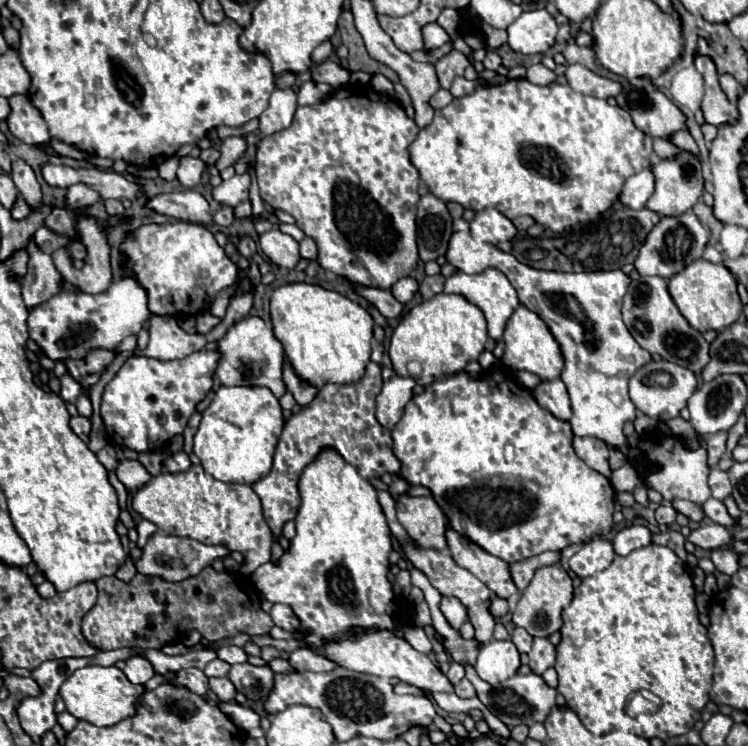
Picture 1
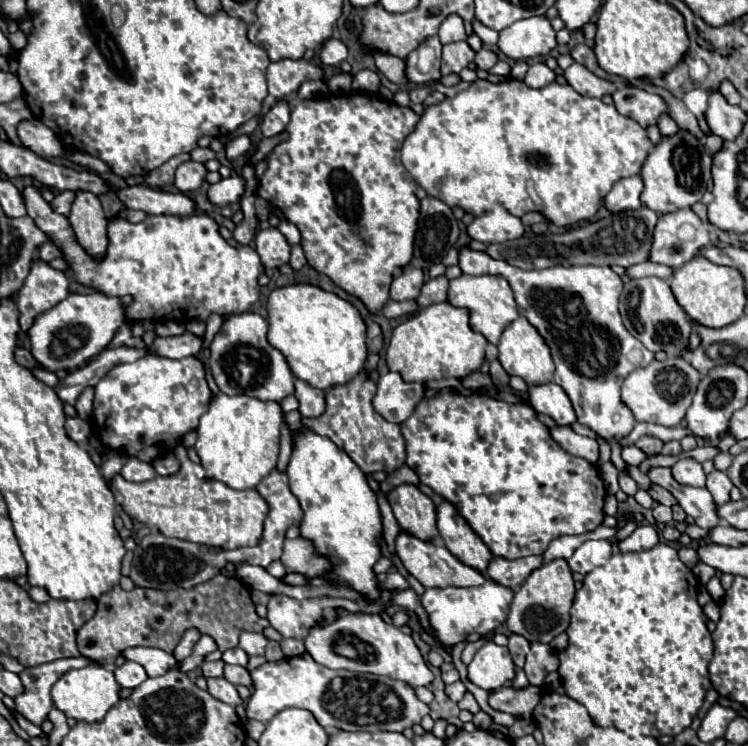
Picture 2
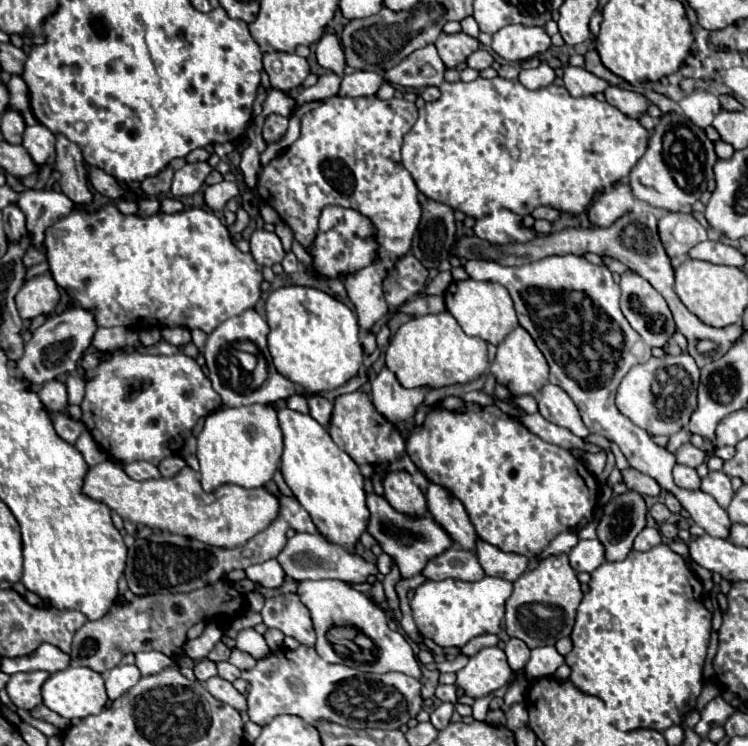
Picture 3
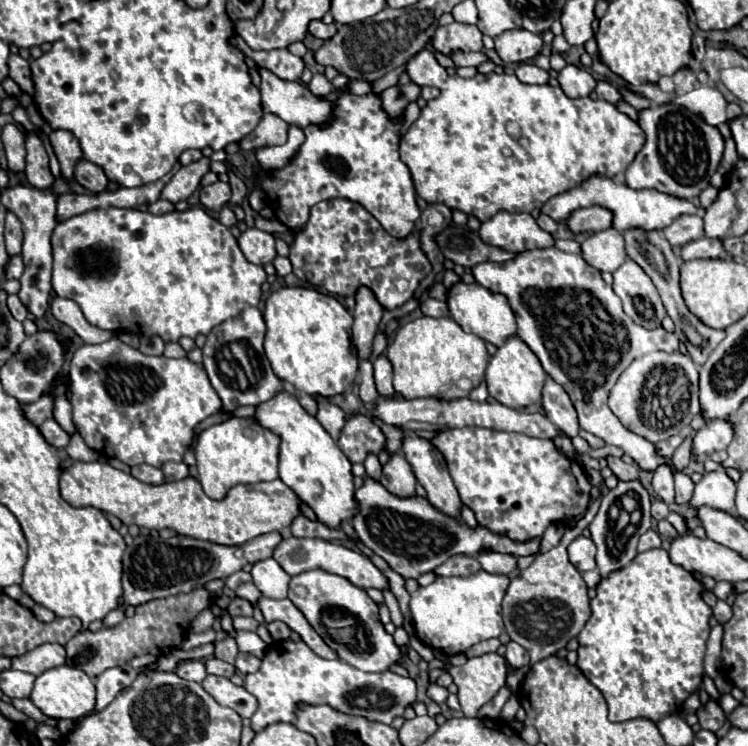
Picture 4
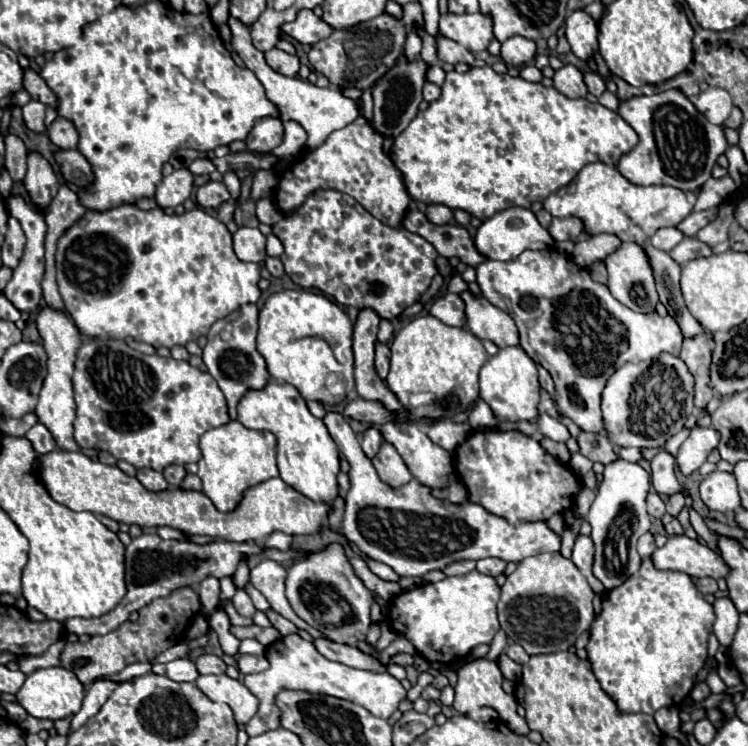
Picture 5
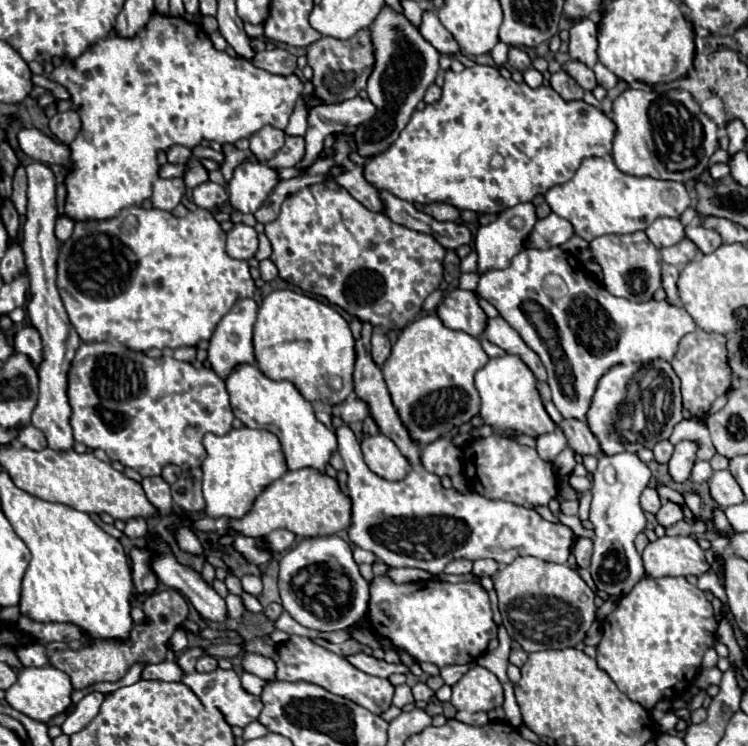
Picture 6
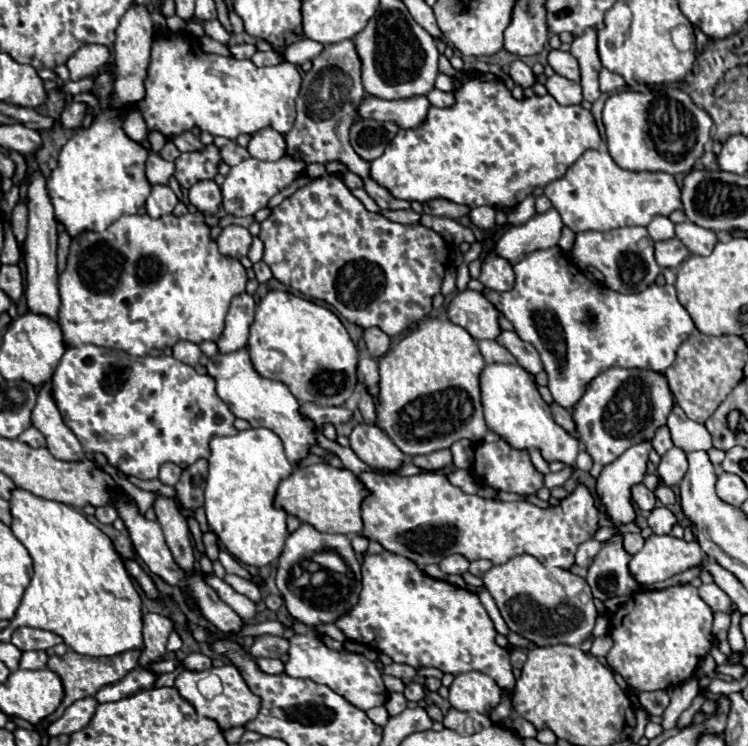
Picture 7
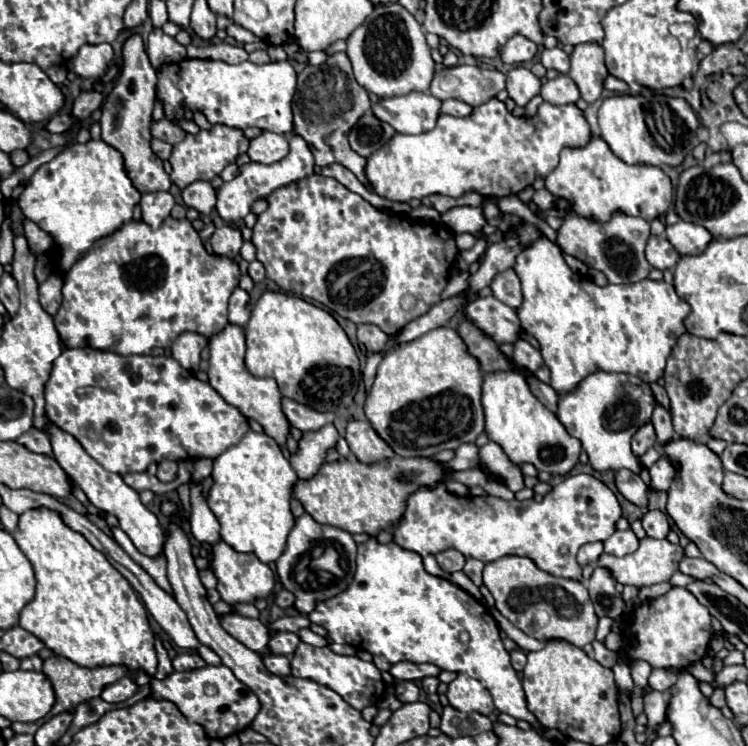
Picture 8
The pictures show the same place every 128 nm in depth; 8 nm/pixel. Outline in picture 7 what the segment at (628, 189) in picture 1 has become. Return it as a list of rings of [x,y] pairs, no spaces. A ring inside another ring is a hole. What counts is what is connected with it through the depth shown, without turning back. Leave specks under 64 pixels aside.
[[[550,208],[544,214],[534,214],[524,226],[514,226],[506,230],[496,242],[496,252],[504,256],[510,264],[516,264],[522,256],[534,250],[548,250],[558,244],[562,234],[562,218]]]

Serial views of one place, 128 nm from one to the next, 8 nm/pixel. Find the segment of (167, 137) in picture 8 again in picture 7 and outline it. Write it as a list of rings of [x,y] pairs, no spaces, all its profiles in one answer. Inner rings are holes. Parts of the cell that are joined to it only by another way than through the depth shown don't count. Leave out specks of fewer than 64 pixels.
[[[184,132],[184,134],[176,136],[174,144],[178,146],[180,152],[200,152],[200,150],[204,150],[202,142],[192,132]]]

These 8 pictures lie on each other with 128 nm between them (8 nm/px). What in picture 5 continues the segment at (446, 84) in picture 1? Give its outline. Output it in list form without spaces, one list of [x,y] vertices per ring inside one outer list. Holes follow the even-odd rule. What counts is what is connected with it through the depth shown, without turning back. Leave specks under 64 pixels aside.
[[[444,14],[440,16],[440,34],[444,38],[450,38],[464,48],[468,48],[472,54],[478,54],[488,48],[492,34],[492,20],[488,16],[476,14]]]

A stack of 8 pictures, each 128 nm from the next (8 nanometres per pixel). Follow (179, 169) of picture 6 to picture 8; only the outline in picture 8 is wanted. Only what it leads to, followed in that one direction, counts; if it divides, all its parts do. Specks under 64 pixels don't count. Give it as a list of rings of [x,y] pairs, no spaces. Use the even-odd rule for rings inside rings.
[[[130,34],[122,46],[122,70],[116,86],[112,92],[106,96],[104,106],[102,106],[102,116],[100,116],[100,126],[102,126],[102,140],[114,146],[118,152],[124,156],[124,164],[128,170],[128,176],[132,178],[134,186],[146,194],[146,192],[156,192],[156,190],[168,190],[172,186],[164,162],[152,152],[150,140],[150,124],[152,124],[152,108],[156,100],[156,70],[152,68],[148,60],[148,52],[144,46],[144,40],[140,34]]]

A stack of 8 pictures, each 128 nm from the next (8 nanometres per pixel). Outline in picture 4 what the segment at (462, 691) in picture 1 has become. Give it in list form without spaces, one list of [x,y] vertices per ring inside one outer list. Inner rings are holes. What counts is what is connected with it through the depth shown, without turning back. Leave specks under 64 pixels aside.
[[[430,684],[430,688],[428,688],[428,696],[436,702],[436,704],[444,704],[446,702],[446,698],[448,698],[448,688],[444,688],[444,686],[438,686],[438,684]]]

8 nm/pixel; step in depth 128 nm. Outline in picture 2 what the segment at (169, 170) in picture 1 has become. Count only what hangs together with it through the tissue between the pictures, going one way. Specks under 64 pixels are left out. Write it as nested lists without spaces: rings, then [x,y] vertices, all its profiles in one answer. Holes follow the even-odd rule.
[[[190,154],[174,156],[174,158],[168,160],[166,164],[162,164],[160,168],[148,172],[148,174],[146,174],[146,184],[148,184],[148,186],[158,186],[158,188],[168,186],[168,184],[174,184],[174,172],[176,172],[176,168],[178,168],[182,162],[186,162],[188,158],[190,158]]]

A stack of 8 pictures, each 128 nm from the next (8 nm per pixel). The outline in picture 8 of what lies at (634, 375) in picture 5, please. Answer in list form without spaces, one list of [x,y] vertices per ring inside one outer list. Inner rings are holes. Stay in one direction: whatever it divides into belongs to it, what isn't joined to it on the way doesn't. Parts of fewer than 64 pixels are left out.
[[[598,370],[584,378],[574,392],[560,396],[558,420],[574,438],[582,442],[582,448],[586,450],[594,470],[618,472],[620,468],[628,468],[639,475],[641,464],[630,450],[630,440],[640,426],[650,424],[654,408],[656,398],[650,390],[650,384],[642,382],[638,376]]]

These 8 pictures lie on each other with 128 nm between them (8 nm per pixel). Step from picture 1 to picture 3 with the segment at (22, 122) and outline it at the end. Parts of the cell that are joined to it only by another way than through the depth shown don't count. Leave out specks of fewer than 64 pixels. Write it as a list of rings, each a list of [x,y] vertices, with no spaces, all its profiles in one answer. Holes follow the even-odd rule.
[[[42,124],[26,126],[22,146],[30,152],[30,156],[34,158],[36,164],[44,166],[44,164],[54,162],[54,144],[56,144],[54,134],[48,128],[44,128]]]

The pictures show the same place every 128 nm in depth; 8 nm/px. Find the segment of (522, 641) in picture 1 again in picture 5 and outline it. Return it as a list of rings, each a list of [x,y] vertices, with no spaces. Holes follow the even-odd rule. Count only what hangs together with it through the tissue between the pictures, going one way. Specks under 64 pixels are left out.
[[[510,644],[508,648],[506,648],[506,654],[514,660],[514,662],[518,662],[518,664],[526,664],[528,662],[528,654],[524,652],[524,648],[520,648],[520,644]]]

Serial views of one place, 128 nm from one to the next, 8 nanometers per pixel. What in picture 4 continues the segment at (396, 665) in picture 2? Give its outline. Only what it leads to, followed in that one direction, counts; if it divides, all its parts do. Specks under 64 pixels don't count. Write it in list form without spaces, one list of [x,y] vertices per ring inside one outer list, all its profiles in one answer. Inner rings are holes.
[[[324,570],[302,572],[290,580],[288,598],[306,616],[322,640],[338,654],[338,660],[364,672],[386,672],[402,662],[402,648],[394,642],[394,636],[384,630],[378,616],[378,604],[346,578]]]

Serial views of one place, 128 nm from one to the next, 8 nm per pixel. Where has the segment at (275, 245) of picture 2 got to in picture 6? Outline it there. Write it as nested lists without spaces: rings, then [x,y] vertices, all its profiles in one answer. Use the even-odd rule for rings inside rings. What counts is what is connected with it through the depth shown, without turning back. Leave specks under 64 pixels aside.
[[[234,224],[234,228],[228,232],[226,252],[238,260],[250,260],[256,256],[256,250],[258,250],[256,230],[246,224]]]

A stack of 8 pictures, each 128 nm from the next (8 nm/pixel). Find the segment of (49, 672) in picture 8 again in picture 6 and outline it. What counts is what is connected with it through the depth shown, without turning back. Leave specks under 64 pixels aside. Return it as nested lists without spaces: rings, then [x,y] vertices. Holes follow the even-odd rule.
[[[164,590],[148,596],[142,604],[146,620],[134,624],[128,638],[124,640],[92,640],[78,650],[56,650],[50,654],[50,664],[66,672],[74,688],[88,688],[96,682],[116,682],[120,680],[136,662],[156,664],[164,662],[170,636],[188,618],[188,602],[176,590]]]

